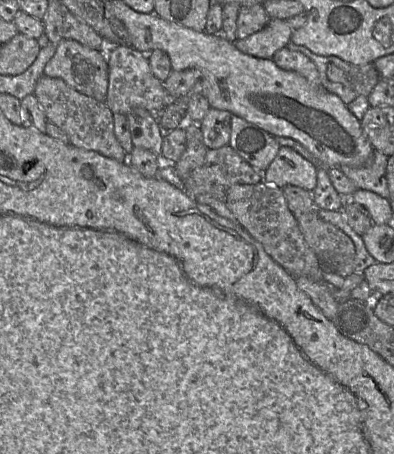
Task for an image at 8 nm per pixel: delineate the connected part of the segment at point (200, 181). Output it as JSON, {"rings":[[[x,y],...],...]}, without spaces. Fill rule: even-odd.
{"rings":[[[227,145],[207,150],[204,164],[186,178],[185,191],[194,197],[209,193],[214,185],[223,185],[228,189],[234,184],[257,184],[262,180],[262,172]]]}

